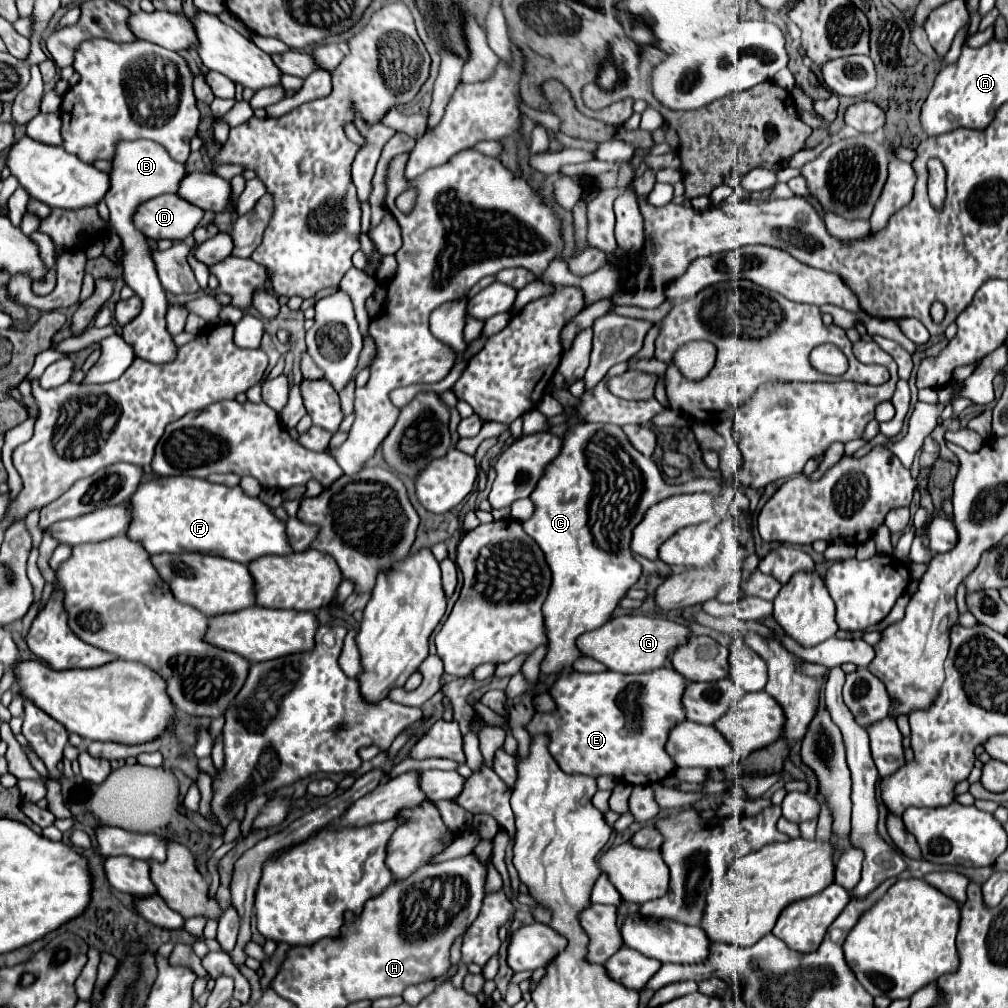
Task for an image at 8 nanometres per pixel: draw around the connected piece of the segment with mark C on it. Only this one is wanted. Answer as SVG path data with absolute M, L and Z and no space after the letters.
M580 423L580 425L572 425L572 427L568 429L568 433L566 433L566 437L564 437L562 453L548 465L544 477L540 479L538 487L534 489L534 493L530 495L530 499L532 499L534 505L536 505L536 513L534 513L528 521L522 523L522 527L534 537L534 541L536 541L536 543L540 545L540 549L544 551L546 561L548 561L548 565L550 565L550 569L552 569L552 589L550 589L550 593L548 593L548 597L546 597L546 603L544 603L544 607L542 607L544 619L546 619L546 627L548 627L548 655L546 655L546 659L544 659L542 665L540 665L542 673L548 675L548 673L558 673L558 671L562 671L562 669L570 669L570 665L572 665L578 657L582 657L582 653L576 649L576 639L578 639L582 633L586 633L586 631L594 631L594 629L602 627L602 625L610 619L612 611L616 609L616 605L620 603L620 599L626 595L626 591L628 591L628 589L638 581L638 577L642 575L642 565L634 559L634 555L632 555L632 551L630 551L630 541L632 541L632 531L634 531L634 527L642 521L642 517L646 515L646 511L648 511L654 503L658 503L658 501L662 501L662 499L666 499L666 497L670 497L670 495L701 492L700 489L702 489L703 492L710 489L709 483L706 480L694 479L683 485L666 485L664 479L662 479L660 469L656 467L656 463L654 463L650 457L644 457L640 451L632 449L632 443L626 439L622 427L618 427L618 425L608 425L608 423Z

